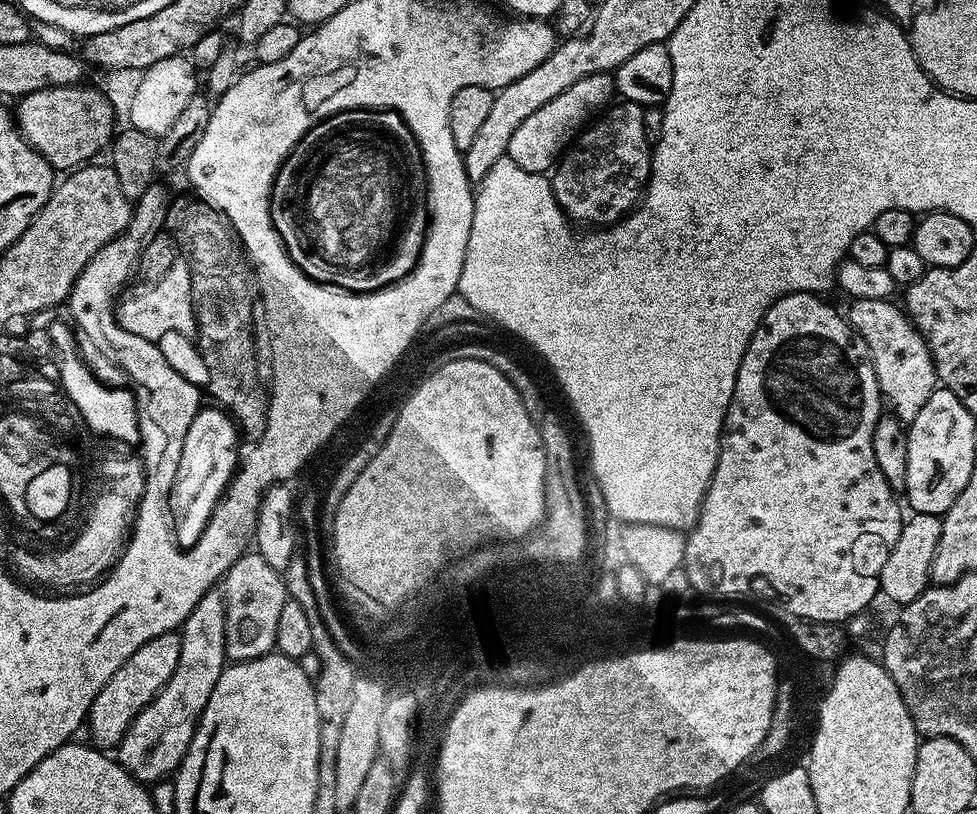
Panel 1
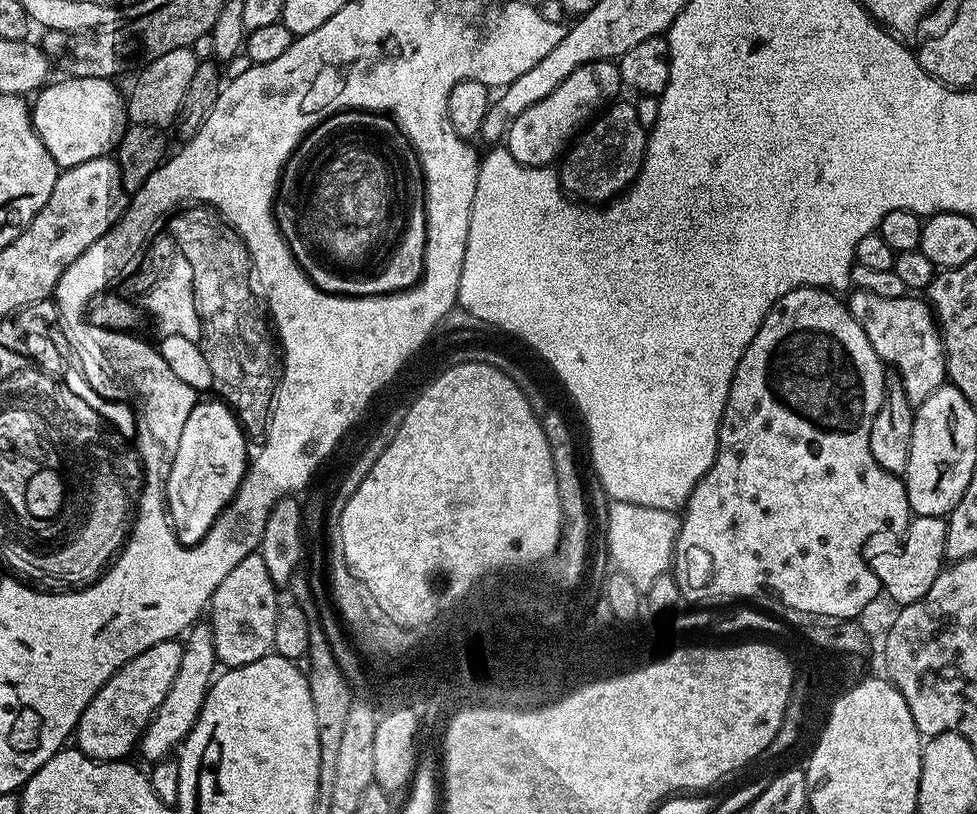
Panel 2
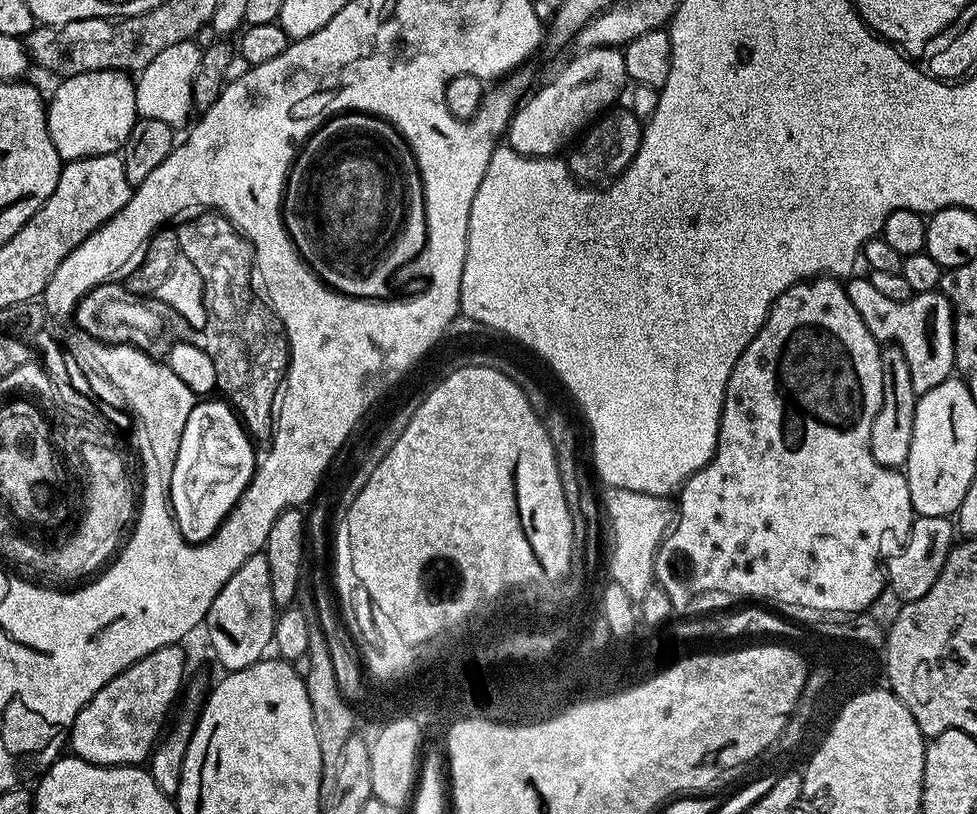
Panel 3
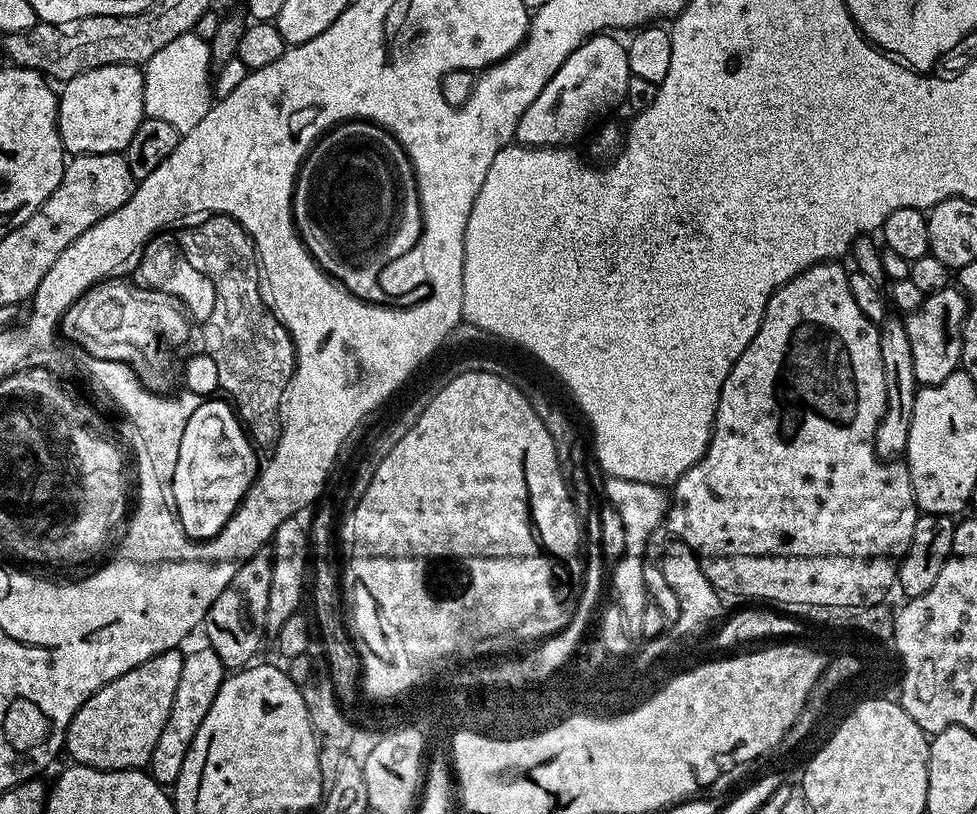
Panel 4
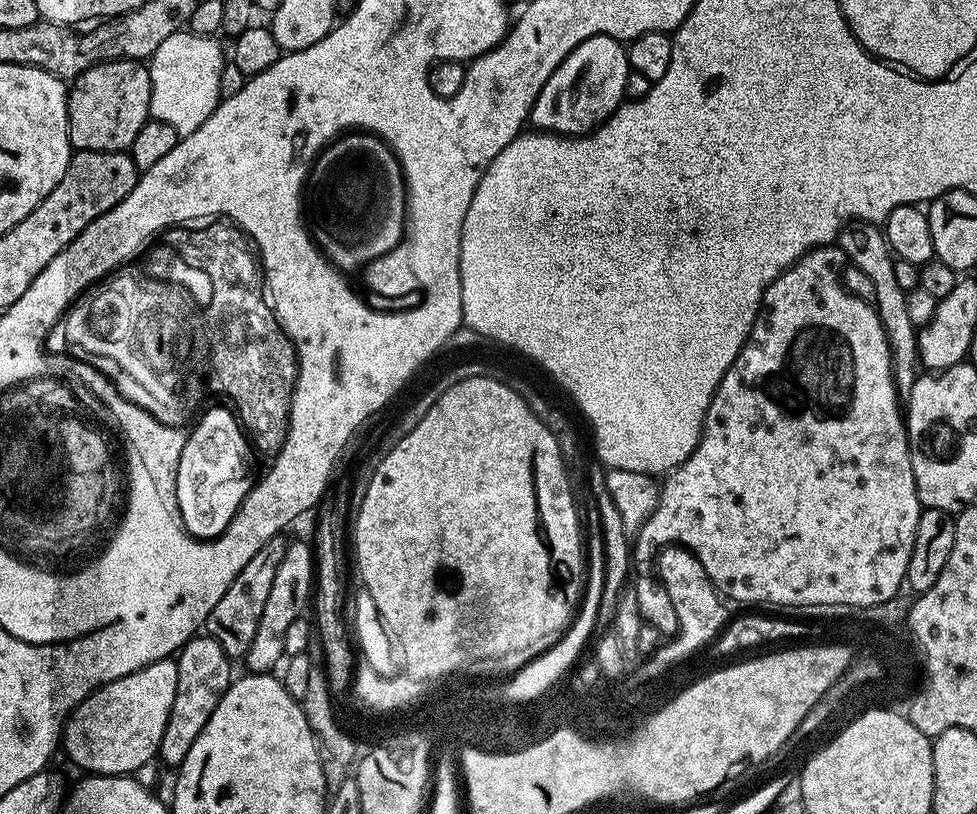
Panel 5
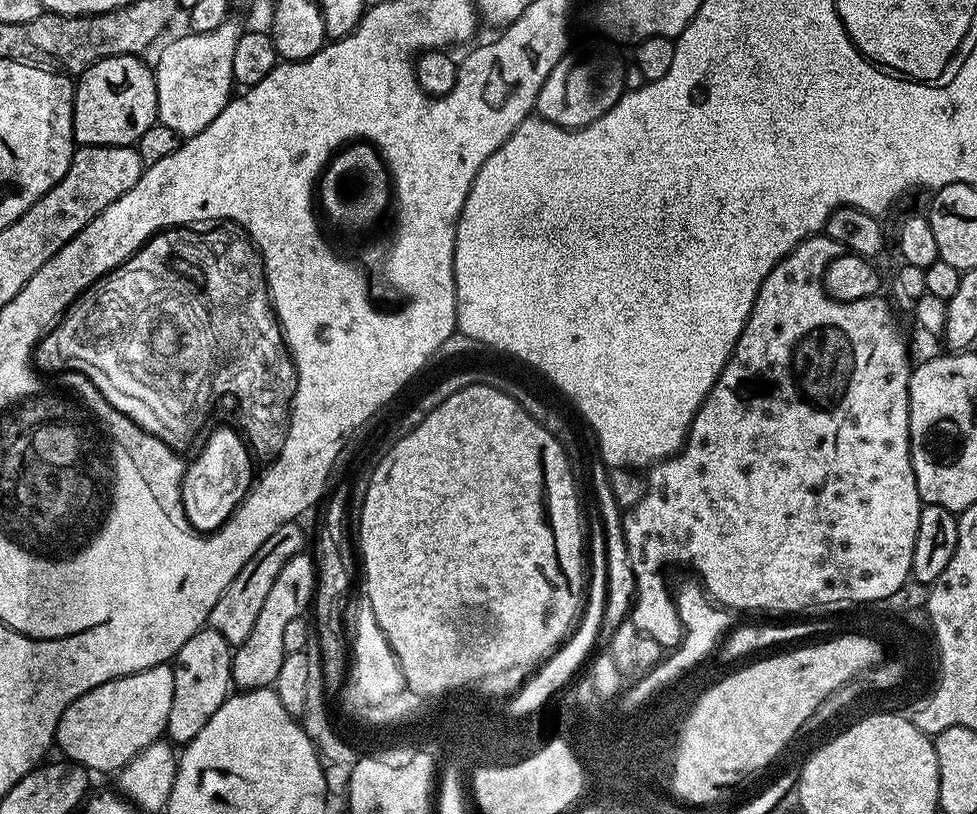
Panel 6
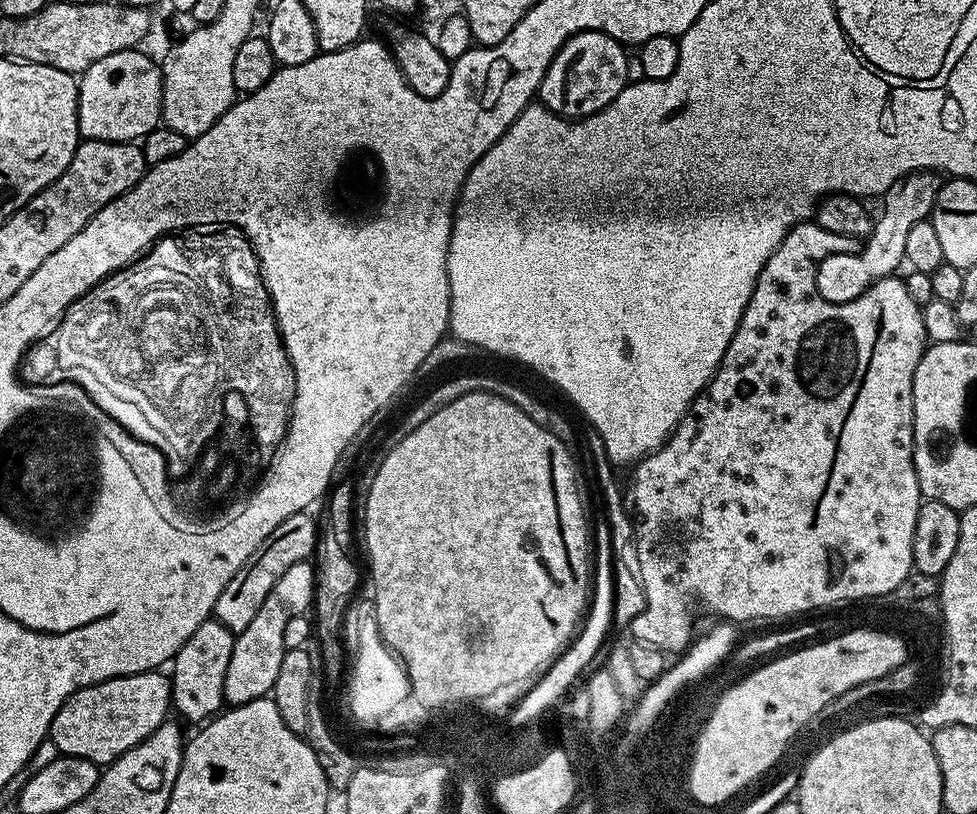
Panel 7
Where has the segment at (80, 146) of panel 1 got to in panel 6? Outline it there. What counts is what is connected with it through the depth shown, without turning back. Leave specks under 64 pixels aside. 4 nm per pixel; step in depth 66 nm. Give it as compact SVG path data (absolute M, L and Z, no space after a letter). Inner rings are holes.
M139 55L135 56L107 56L98 62L94 62L87 70L79 73L78 79L74 84L74 99L72 102L72 138L77 145L86 144L127 144L135 145L136 141L142 138L142 134L146 134L146 130L150 130L152 124L157 123L156 107L158 106L158 90L156 89L156 73L153 65L148 64Z

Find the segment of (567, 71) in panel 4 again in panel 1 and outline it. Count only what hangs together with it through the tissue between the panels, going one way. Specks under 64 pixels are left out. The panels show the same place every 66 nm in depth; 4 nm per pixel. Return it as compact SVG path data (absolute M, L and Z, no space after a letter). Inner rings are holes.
M599 72L586 78L578 78L574 86L562 90L558 98L550 98L546 106L534 110L534 114L530 114L530 118L526 118L526 122L522 122L518 130L514 130L514 135L510 138L508 157L518 162L522 170L544 174L555 169L577 133L613 103L615 92L616 81L612 72Z

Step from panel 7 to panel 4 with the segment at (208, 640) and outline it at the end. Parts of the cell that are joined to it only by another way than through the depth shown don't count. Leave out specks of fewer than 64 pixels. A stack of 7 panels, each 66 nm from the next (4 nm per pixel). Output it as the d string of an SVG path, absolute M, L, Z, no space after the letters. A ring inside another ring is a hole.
M210 646L196 648L185 655L182 662L182 674L178 674L178 690L174 690L174 702L170 714L166 718L166 726L158 738L158 746L154 746L154 754L150 765L150 775L161 786L175 785L180 779L182 762L186 762L186 754L196 741L198 726L204 724L210 706L214 706L214 698L226 679L226 669L222 658Z

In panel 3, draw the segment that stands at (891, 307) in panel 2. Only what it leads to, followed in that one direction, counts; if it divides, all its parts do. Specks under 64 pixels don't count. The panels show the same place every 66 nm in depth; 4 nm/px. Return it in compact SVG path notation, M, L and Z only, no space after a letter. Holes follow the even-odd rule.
M859 274L847 281L848 297L854 310L858 310L858 318L866 322L866 330L877 342L891 342L906 354L906 362L910 366L910 382L914 382L914 390L919 394L934 390L942 382L953 375L956 367L954 358L954 330L951 323L916 324L920 320L920 312L912 300L906 302L890 302L878 290L874 290L871 279L864 280Z

